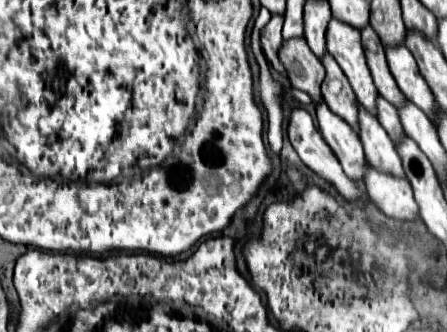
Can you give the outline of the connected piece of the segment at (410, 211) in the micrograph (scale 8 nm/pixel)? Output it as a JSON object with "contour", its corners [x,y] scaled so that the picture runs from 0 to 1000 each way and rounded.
{"contour":[[[823,494],[819,566],[841,620],[881,663],[926,663],[935,657],[935,620],[922,596],[922,566],[908,536],[877,530],[859,512],[841,512]]]}

